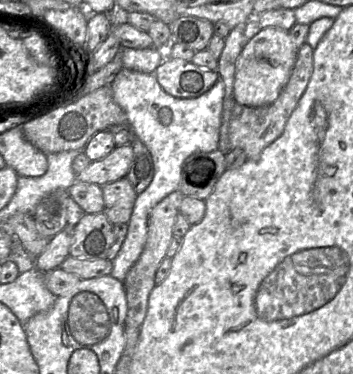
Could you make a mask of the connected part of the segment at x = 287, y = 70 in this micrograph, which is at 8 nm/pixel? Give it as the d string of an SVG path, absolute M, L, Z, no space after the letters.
M268 27L261 29L243 47L236 63L233 98L239 105L260 107L272 104L289 80L298 49L289 30Z

